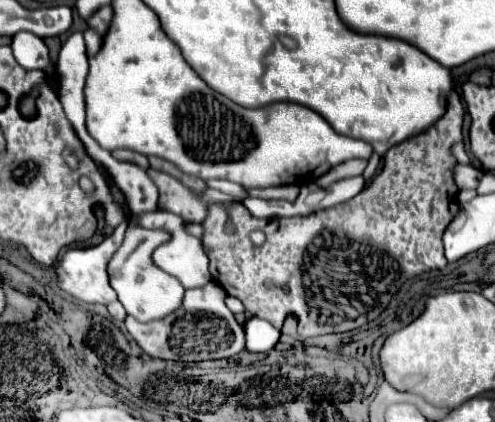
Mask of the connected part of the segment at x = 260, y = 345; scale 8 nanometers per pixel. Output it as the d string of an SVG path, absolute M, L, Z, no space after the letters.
M251 317L245 323L245 333L247 333L247 351L253 353L271 351L279 341L279 331L269 321L257 317Z

